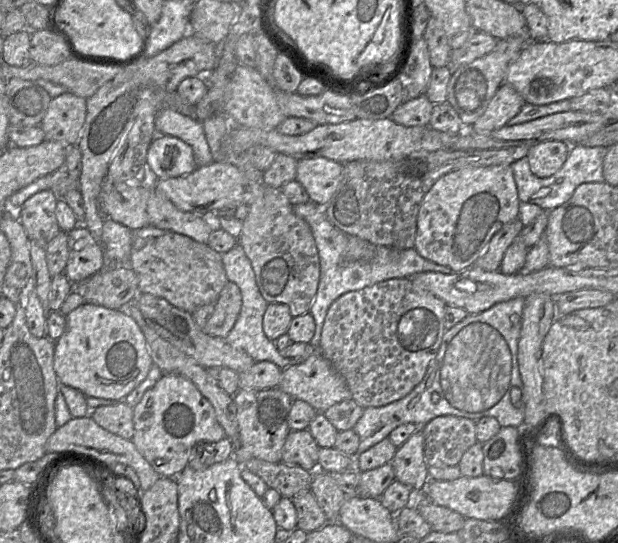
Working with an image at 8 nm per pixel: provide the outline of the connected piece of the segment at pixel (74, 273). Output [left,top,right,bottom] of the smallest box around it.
[64,225,111,285]

